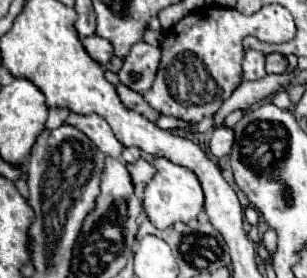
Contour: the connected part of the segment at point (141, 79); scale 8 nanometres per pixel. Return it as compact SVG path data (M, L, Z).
M137 42L127 58L123 60L123 68L117 72L121 82L129 86L131 90L143 94L145 90L151 88L157 66L161 58L161 48L151 46L147 42Z

